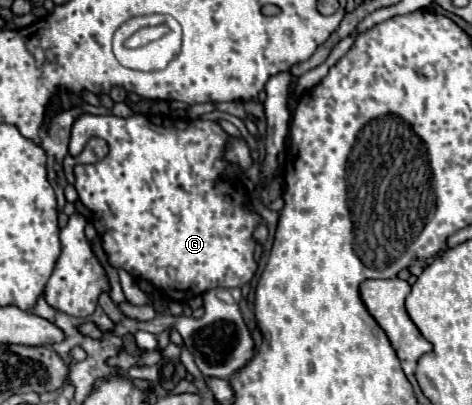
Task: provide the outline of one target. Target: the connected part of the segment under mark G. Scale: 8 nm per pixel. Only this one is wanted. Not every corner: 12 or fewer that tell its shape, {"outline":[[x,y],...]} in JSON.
{"outline":[[82,114],[74,186],[114,268],[178,302],[256,274],[228,134]]}

